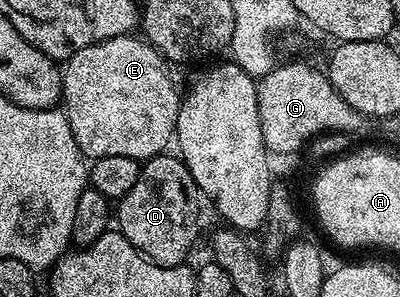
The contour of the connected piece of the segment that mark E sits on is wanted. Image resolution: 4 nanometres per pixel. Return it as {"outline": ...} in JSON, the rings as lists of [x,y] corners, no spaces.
{"outline":[[[115,36],[64,59],[63,109],[75,132],[75,144],[92,160],[103,156],[154,158],[170,149],[177,133],[182,95],[169,75],[170,63],[141,36]]]}

